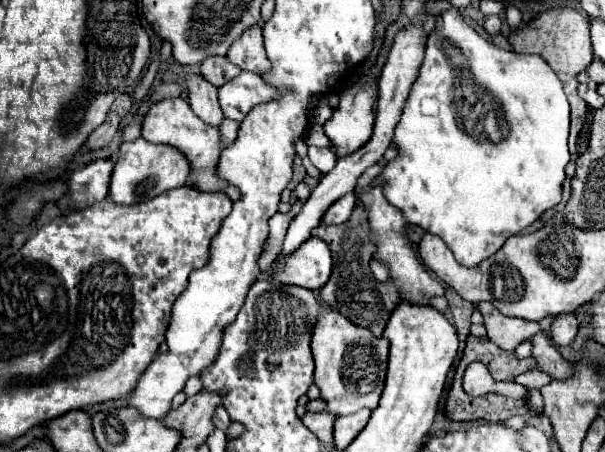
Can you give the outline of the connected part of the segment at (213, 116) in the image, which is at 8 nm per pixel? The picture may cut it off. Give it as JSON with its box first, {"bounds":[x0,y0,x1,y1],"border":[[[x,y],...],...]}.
{"bounds":[186,73,224,125],"border":[[[200,73],[188,75],[186,85],[188,85],[188,103],[190,103],[192,111],[204,123],[220,125],[224,115],[222,115],[222,109],[218,103],[216,87],[212,87],[212,83],[208,83]]]}

